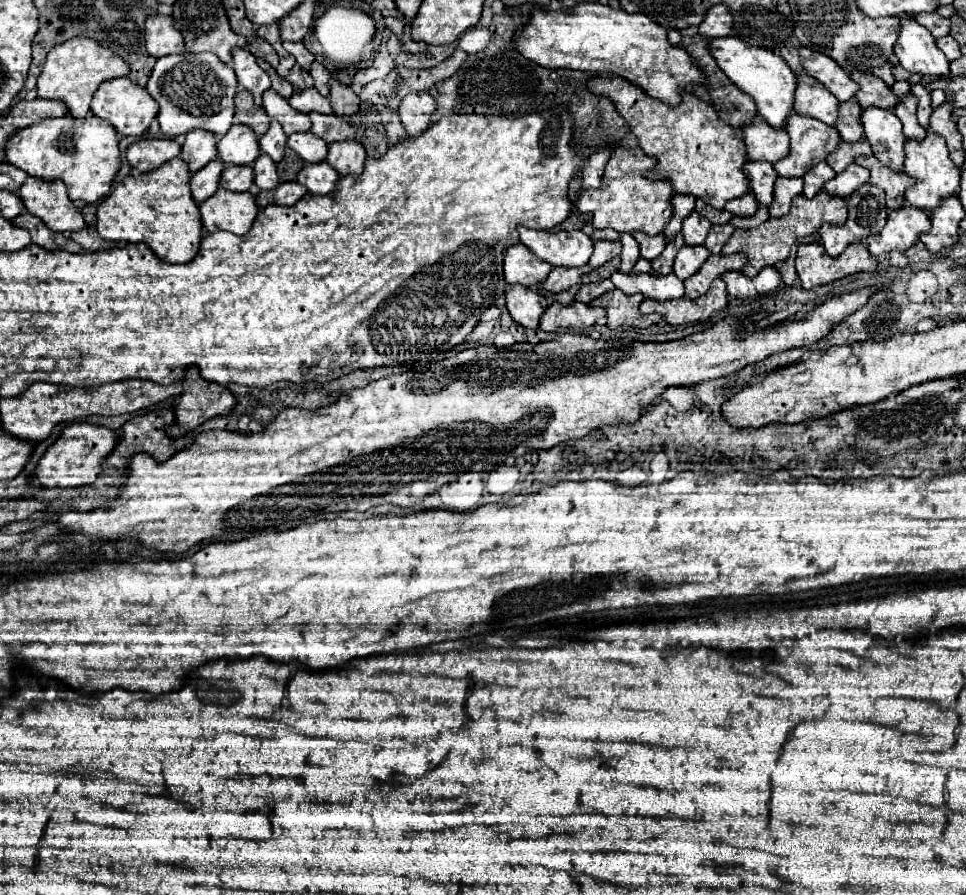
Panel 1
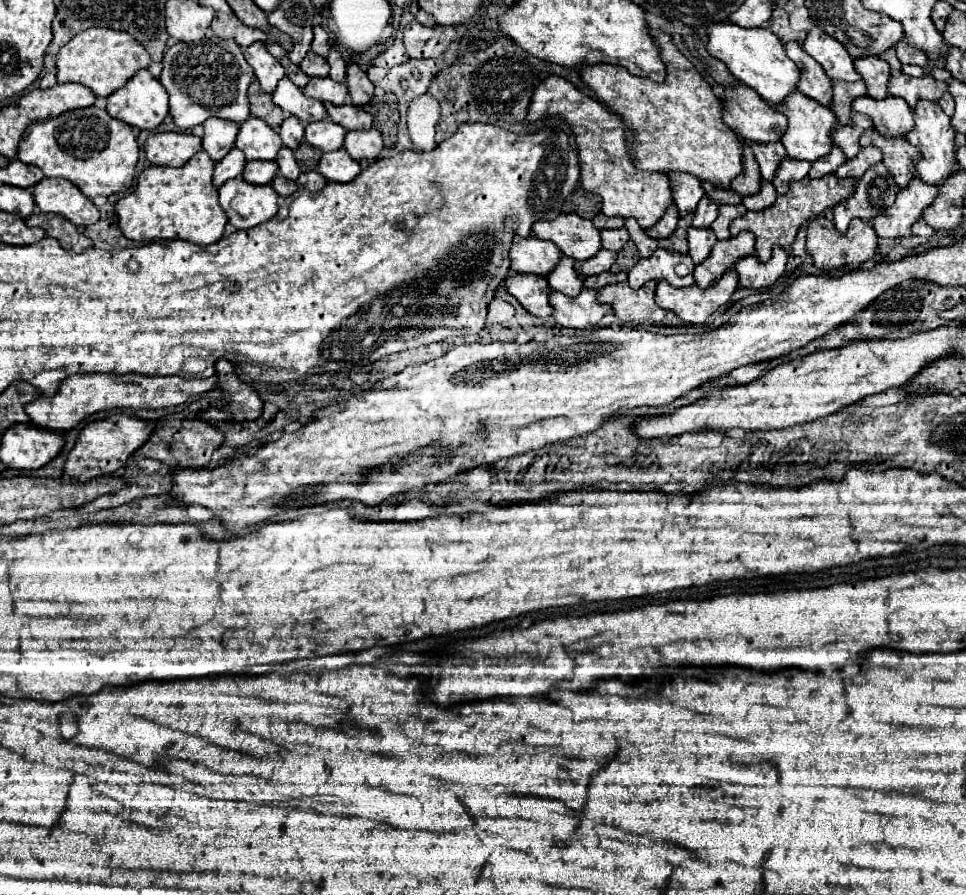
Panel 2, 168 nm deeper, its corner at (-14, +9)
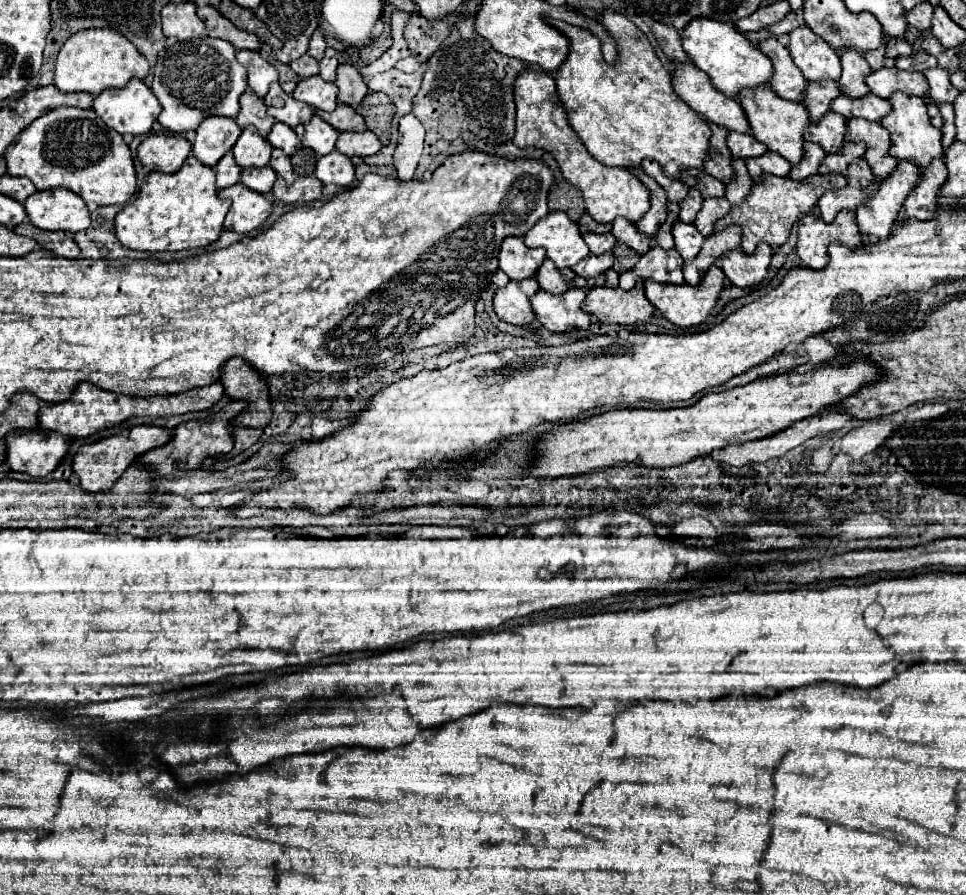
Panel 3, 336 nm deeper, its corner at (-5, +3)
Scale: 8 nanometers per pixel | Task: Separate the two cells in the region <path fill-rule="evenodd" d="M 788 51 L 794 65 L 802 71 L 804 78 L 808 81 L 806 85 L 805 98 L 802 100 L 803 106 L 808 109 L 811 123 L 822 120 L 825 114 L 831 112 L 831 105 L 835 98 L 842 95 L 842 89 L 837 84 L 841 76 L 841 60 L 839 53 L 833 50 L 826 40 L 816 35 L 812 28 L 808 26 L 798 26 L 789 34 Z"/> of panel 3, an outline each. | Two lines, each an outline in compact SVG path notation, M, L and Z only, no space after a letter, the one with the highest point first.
M798 26L789 34L788 51L794 65L810 82L835 80L841 76L839 53L808 26Z
M835 80L808 81L802 104L808 109L811 123L817 123L831 112L833 100L842 94L842 89Z

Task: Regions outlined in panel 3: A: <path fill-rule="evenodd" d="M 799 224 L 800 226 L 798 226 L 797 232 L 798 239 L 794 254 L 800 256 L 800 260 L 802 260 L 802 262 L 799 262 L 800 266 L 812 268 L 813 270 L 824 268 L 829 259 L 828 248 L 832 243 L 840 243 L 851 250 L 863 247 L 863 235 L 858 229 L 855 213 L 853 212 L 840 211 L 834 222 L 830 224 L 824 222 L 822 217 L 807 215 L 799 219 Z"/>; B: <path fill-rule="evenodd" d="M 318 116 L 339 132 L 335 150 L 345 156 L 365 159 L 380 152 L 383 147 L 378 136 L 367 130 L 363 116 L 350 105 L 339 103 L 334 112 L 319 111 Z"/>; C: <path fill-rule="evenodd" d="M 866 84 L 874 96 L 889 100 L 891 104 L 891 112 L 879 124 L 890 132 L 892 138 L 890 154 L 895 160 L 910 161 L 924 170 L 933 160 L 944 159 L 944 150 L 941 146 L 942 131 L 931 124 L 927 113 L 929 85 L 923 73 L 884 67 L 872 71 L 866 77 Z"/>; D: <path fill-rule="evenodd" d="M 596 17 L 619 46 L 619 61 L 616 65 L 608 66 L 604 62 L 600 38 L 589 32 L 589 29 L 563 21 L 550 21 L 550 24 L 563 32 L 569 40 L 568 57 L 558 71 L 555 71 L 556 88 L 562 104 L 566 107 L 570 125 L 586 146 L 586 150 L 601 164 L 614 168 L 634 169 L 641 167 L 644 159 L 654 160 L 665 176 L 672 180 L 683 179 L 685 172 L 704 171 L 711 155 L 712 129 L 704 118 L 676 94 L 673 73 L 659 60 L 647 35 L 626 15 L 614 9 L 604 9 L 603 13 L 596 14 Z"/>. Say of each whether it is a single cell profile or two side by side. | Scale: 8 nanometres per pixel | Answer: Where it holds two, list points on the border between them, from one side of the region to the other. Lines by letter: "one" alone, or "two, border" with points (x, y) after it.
A: one
B: two, border (366, 129), (362, 131), (341, 131), (339, 133)
C: two, border (926, 98), (897, 90), (889, 100)
D: one

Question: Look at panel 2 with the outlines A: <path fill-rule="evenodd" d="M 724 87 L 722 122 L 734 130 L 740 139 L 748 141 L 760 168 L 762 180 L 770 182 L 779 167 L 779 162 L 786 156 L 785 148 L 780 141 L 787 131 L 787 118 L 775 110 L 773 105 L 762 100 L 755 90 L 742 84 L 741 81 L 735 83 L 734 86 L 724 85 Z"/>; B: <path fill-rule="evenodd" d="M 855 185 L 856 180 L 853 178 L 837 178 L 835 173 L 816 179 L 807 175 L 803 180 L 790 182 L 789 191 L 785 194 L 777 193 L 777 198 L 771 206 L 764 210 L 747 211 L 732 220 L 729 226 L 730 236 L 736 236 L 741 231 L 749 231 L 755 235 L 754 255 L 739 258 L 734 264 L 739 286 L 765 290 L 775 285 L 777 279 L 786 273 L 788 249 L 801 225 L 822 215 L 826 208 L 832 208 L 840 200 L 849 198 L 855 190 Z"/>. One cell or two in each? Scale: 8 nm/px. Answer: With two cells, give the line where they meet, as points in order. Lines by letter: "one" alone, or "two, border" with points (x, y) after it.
A: two, border (748, 141), (751, 140), (758, 143), (779, 141)
B: two, border (787, 251), (781, 245), (777, 245), (774, 248), (773, 255), (766, 261), (754, 255)

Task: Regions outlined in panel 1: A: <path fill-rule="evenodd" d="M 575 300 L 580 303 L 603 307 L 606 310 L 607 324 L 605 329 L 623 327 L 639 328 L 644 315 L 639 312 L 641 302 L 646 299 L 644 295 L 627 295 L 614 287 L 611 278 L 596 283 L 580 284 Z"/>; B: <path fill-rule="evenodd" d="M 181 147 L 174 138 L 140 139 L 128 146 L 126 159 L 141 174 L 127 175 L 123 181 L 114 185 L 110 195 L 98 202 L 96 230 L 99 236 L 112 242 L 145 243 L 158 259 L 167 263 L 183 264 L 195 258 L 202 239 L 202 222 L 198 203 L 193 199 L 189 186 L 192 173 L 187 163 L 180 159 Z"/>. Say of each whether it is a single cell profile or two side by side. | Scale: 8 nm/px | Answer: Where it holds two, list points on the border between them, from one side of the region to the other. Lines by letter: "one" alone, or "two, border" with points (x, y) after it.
A: two, border (616, 288), (612, 288), (597, 296), (589, 303)
B: two, border (179, 156), (175, 156), (153, 170), (141, 174)

